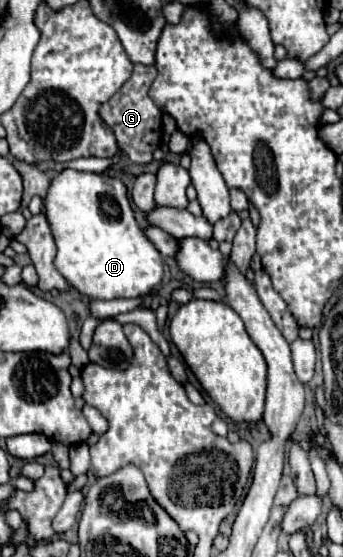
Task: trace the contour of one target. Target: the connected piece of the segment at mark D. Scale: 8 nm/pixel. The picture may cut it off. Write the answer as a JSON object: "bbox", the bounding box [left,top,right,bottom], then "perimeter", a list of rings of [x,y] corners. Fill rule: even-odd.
{"bbox":[45,169,163,299],"perimeter":[[[75,169],[59,171],[45,197],[45,217],[57,243],[55,267],[89,299],[145,297],[163,277],[163,259],[139,227],[119,177]]]}

